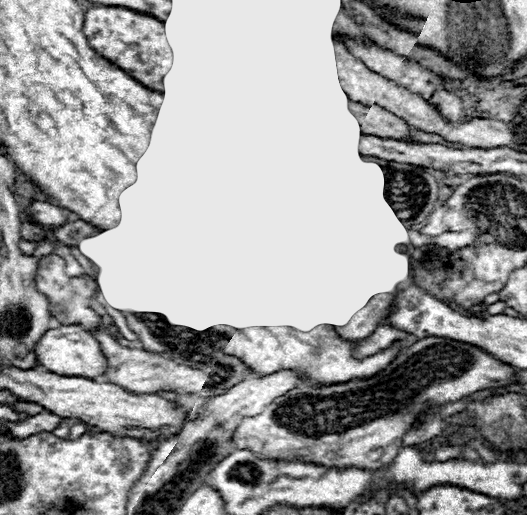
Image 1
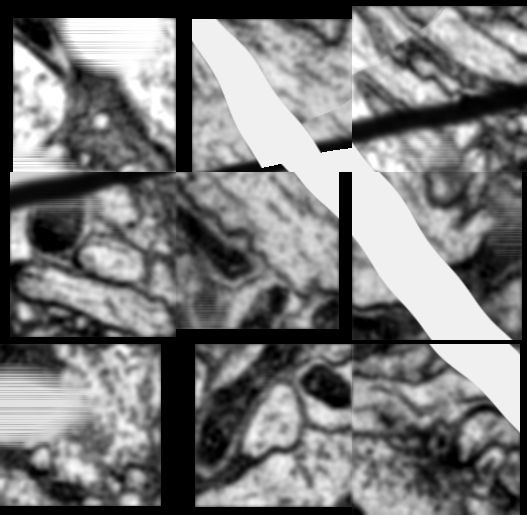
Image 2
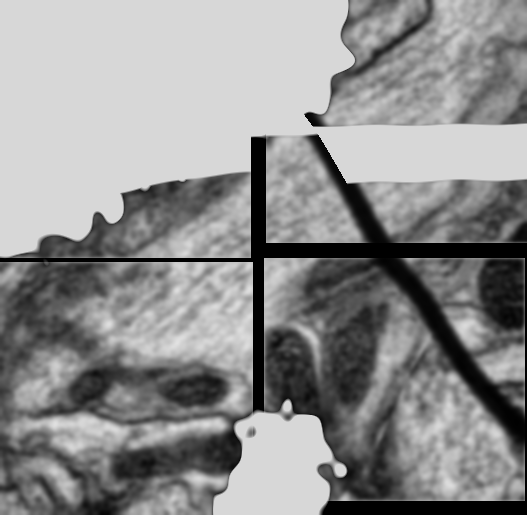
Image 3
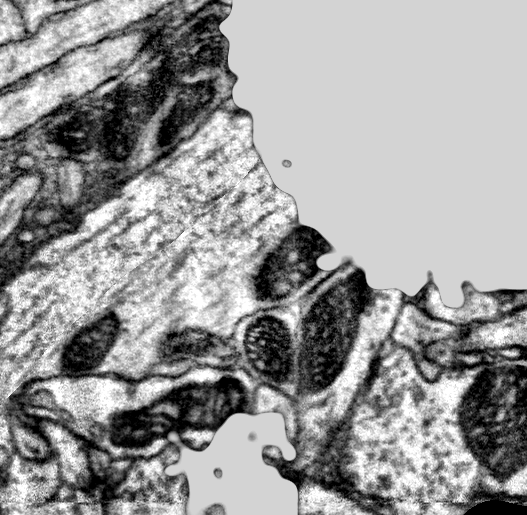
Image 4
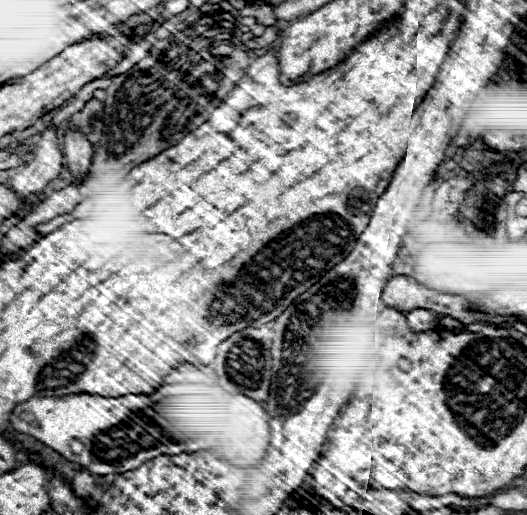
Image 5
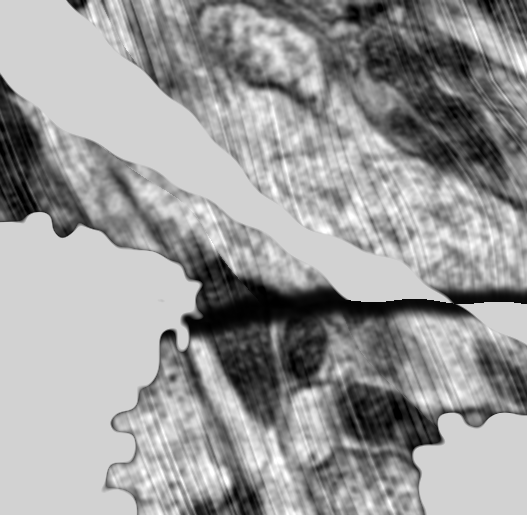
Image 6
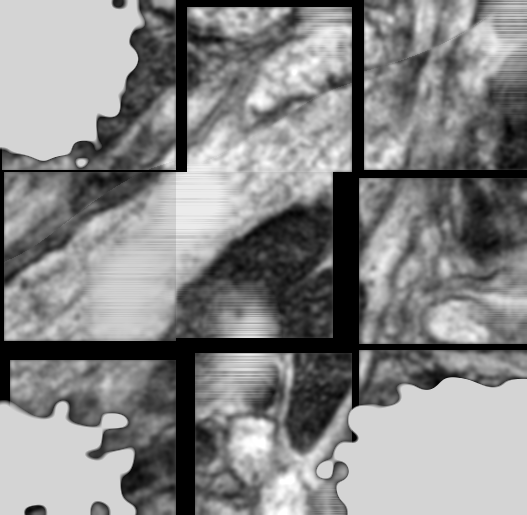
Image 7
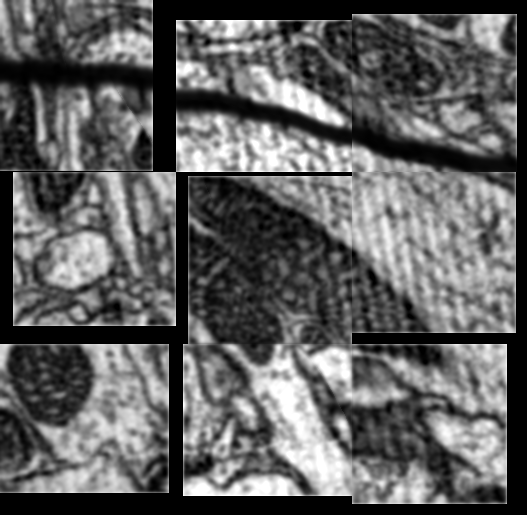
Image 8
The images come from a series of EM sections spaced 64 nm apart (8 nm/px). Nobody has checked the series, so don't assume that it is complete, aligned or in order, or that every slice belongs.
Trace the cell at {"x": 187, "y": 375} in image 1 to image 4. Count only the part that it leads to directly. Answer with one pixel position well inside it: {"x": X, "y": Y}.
{"x": 415, "y": 328}

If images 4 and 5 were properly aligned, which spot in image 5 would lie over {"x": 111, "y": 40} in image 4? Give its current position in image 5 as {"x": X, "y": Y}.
{"x": 119, "y": 28}

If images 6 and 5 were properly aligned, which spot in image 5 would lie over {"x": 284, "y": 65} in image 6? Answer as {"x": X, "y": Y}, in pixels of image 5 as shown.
{"x": 322, "y": 52}

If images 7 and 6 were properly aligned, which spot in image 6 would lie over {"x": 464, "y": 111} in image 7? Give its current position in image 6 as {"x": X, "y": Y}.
{"x": 68, "y": 164}

